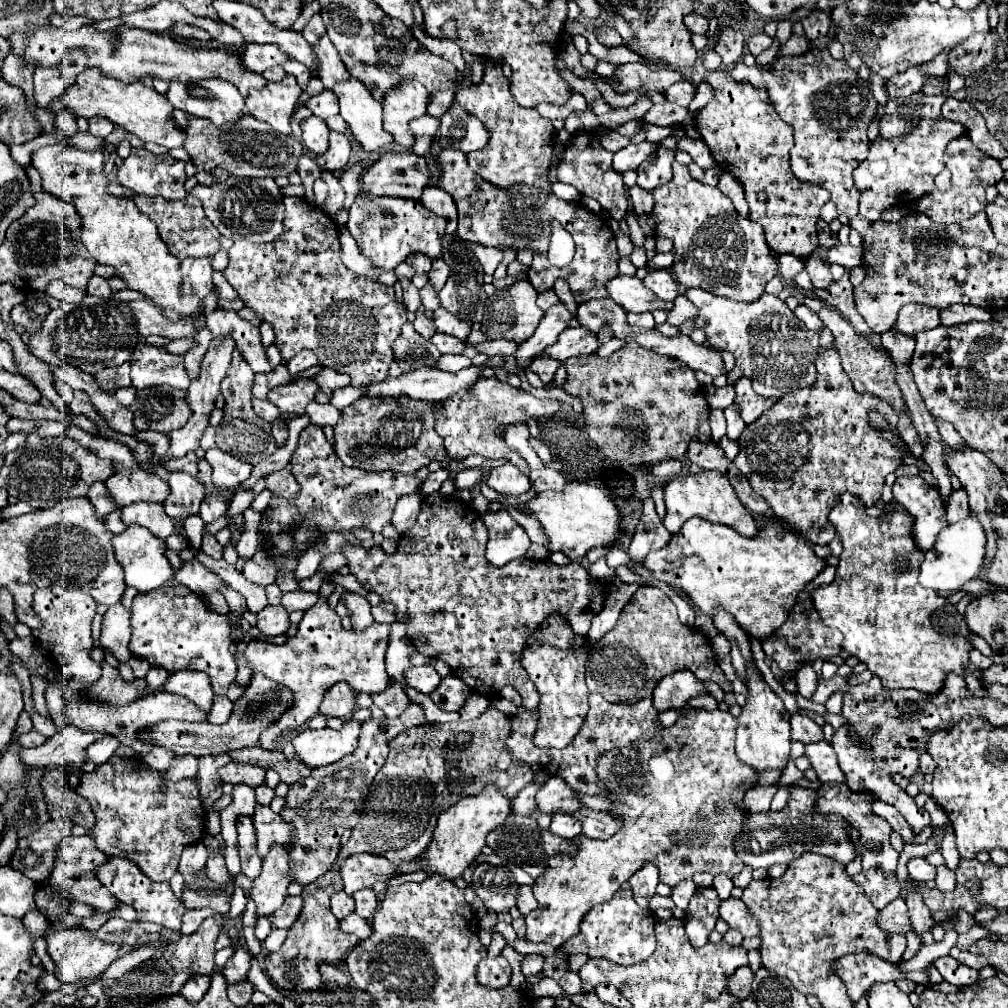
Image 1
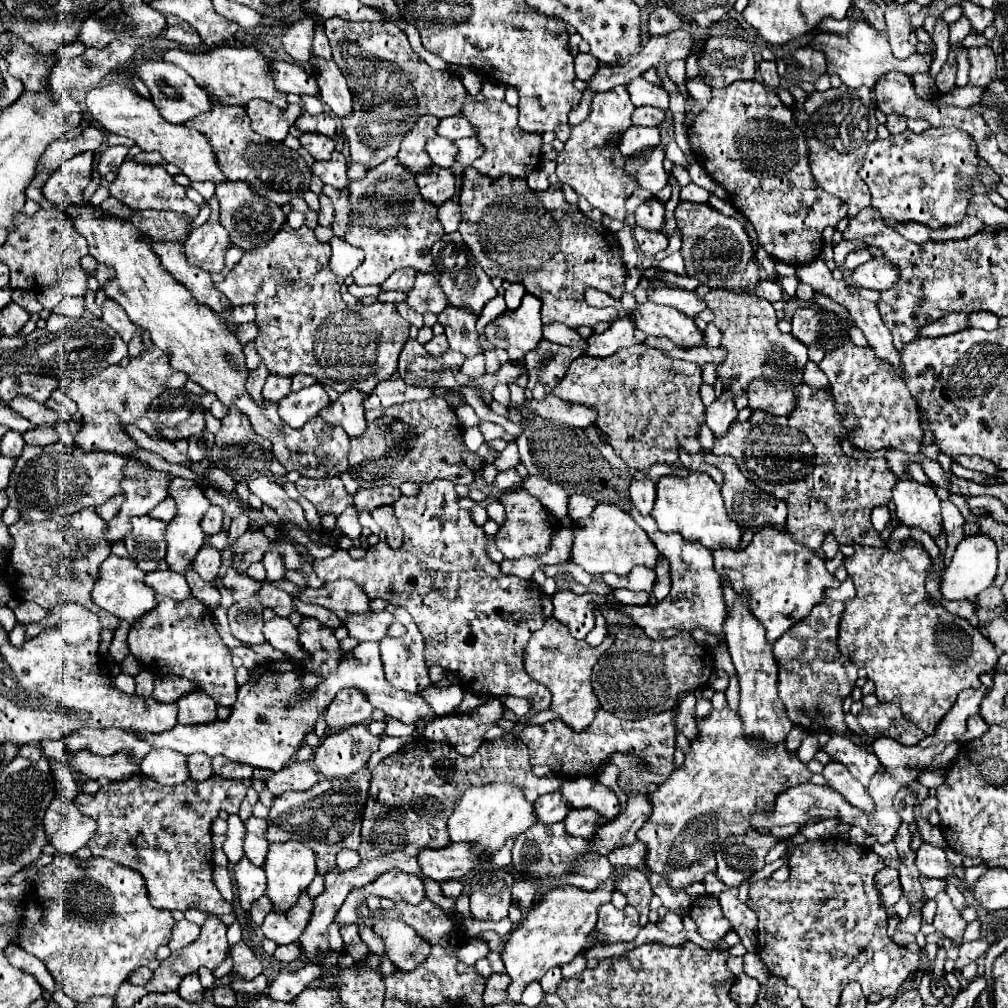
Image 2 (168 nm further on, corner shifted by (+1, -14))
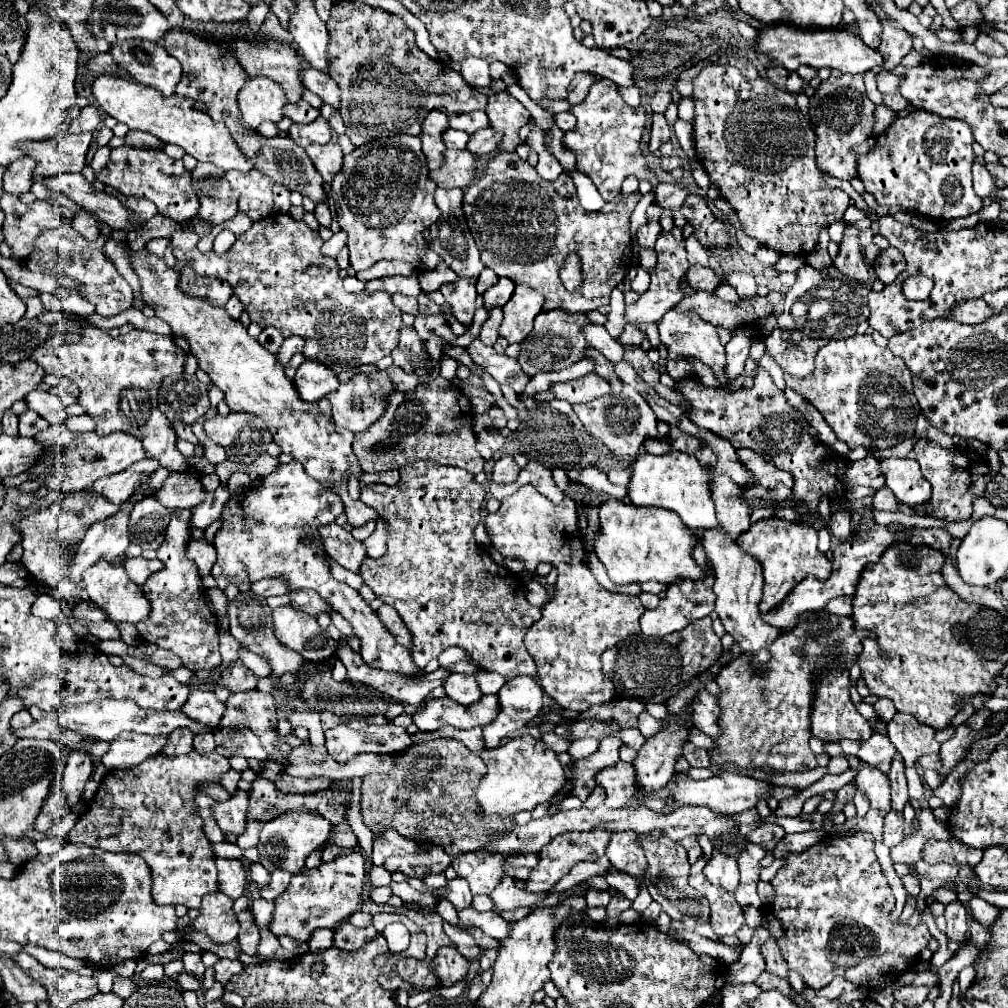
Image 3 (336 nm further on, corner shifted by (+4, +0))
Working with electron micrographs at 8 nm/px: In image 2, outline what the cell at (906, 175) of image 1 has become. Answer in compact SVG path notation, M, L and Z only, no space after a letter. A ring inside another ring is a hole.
M929 127L923 133L913 133L907 129L871 143L859 177L871 189L871 207L883 215L887 225L915 221L941 229L959 225L965 219L977 165L977 145L965 131L957 127Z

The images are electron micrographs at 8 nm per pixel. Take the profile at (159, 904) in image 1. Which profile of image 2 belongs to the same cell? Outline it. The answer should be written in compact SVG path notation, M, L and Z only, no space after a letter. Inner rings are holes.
M57 853L53 863L41 869L41 881L29 891L23 907L23 919L19 919L15 931L9 931L13 943L41 959L51 975L63 985L63 991L75 1001L87 1001L93 995L115 997L119 985L129 977L129 973L149 965L155 959L157 947L169 943L175 925L171 911L151 907L139 871L93 855L79 859L75 855Z

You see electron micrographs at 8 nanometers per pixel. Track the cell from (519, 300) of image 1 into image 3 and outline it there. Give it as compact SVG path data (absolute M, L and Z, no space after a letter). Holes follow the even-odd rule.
M516 285L514 295L504 305L504 321L500 325L500 337L508 343L520 343L532 331L534 317L542 311L544 299L530 287Z

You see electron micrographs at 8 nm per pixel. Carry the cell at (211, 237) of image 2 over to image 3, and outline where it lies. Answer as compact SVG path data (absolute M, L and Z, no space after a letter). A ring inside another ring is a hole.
M198 163L192 171L192 185L200 199L198 219L218 227L238 213L238 193L230 189L224 171L212 163Z

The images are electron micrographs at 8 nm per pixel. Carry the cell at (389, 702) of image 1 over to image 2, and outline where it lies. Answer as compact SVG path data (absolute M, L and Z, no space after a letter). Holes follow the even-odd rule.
M385 717L385 723L387 723L385 735L391 735L391 737L411 737L413 731L415 731L415 727L403 725L403 723L399 723L397 719L391 719L391 717Z

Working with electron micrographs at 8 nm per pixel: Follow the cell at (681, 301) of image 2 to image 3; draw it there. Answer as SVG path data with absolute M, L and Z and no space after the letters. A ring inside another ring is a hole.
M694 265L686 273L686 285L692 291L714 291L716 285L720 285L720 283L722 283L722 279L710 267Z

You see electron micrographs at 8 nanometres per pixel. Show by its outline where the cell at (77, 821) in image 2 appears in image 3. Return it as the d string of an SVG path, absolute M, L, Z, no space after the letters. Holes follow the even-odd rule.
M72 751L68 755L68 763L62 775L62 793L70 811L74 811L74 807L82 801L84 785L94 771L92 765L92 755L88 755L86 751Z

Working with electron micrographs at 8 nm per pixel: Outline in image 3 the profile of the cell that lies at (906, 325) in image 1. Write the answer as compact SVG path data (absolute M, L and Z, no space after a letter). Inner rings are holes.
M972 299L972 301L962 301L960 305L956 305L956 309L952 309L950 313L950 319L972 325L972 323L982 323L990 315L994 315L994 311L986 305L984 299Z

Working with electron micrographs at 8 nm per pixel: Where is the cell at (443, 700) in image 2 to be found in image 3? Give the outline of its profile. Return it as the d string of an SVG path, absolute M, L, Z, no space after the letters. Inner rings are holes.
M452 673L446 681L444 681L444 691L446 695L460 703L460 705L470 705L470 703L476 703L482 693L480 693L480 687L476 683L476 677L474 675L460 675L460 673Z

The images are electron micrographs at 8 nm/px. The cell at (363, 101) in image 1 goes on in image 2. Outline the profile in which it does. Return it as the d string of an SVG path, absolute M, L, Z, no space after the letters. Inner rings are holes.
M311 55L309 65L319 83L323 103L339 117L349 115L353 109L353 97L351 97L347 81L345 81L341 69L337 67L337 63L333 59L323 61L323 59L317 59Z

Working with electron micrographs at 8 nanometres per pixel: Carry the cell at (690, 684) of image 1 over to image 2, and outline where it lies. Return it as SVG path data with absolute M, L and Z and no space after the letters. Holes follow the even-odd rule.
M687 695L681 701L679 713L675 717L675 725L679 727L679 733L683 733L689 741L693 741L699 735L697 717L695 717L695 695Z

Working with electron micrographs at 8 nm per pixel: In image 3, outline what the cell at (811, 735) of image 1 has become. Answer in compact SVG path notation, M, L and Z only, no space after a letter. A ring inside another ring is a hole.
M872 733L868 741L860 741L860 759L884 773L890 771L890 763L894 755L896 755L896 747L890 743L886 735Z

